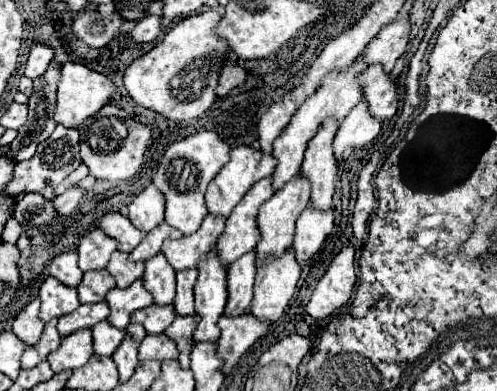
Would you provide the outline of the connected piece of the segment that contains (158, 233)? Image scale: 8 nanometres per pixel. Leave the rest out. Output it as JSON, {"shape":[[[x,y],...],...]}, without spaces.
{"shape":[[[162,222],[158,228],[154,228],[152,232],[146,234],[146,238],[140,242],[138,248],[134,248],[134,250],[128,254],[130,260],[132,260],[132,262],[146,262],[146,260],[150,260],[154,254],[160,252],[162,242],[164,242],[166,238],[182,238],[182,232]]]}

